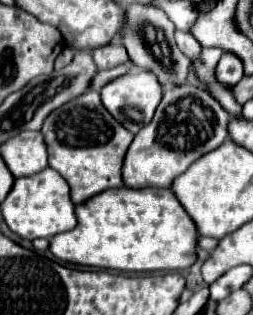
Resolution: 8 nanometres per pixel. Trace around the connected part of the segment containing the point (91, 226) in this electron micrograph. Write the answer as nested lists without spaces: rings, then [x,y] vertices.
[[[110,189],[76,207],[78,225],[50,241],[50,251],[74,265],[116,271],[178,271],[196,263],[198,227],[172,189]]]

